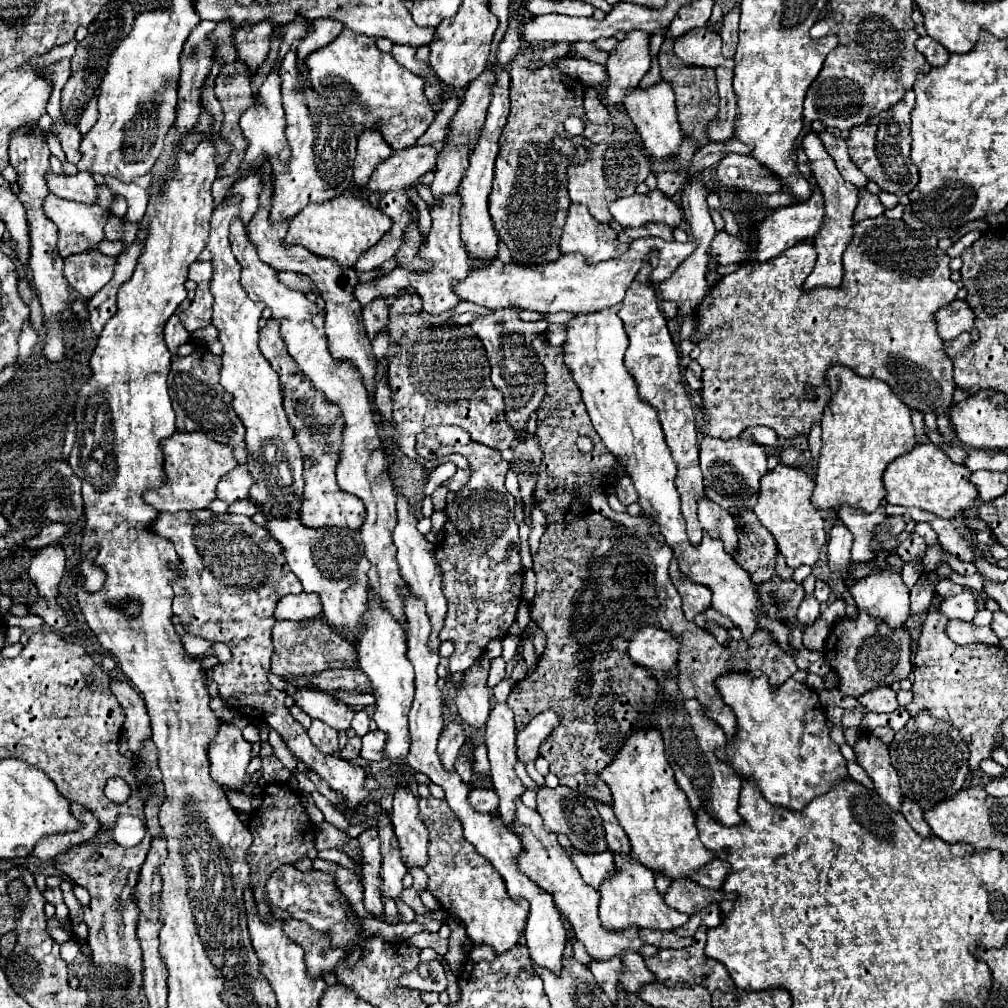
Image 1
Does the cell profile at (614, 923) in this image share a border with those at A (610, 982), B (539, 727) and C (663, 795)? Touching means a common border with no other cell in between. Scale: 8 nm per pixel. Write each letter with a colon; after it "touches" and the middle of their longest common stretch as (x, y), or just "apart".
A: apart
B: apart
C: touches (642, 864)

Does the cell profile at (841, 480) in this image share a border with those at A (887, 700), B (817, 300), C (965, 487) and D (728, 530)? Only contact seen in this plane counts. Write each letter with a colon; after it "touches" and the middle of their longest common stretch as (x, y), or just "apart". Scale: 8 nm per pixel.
A: apart
B: touches (861, 375)
C: touches (887, 466)
D: apart

